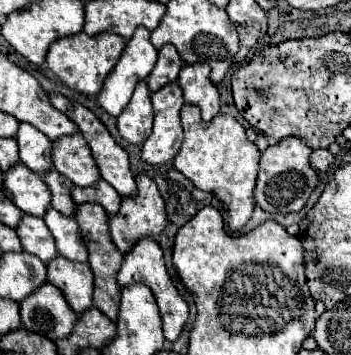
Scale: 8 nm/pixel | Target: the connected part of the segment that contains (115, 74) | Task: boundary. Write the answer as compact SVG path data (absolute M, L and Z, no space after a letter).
M138 27L132 39L126 43L124 53L116 63L116 69L108 73L98 95L98 103L106 113L114 117L122 113L132 97L136 83L146 79L154 69L156 53L156 47L150 43L150 31L146 27Z

